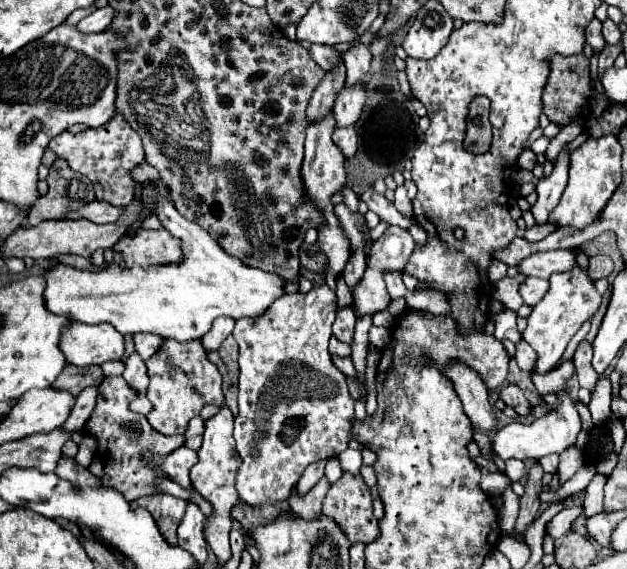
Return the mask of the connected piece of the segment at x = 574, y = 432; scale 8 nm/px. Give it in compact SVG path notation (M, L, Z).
M564 392L564 396L560 398L558 408L554 408L552 412L536 418L532 424L514 422L514 424L508 424L508 426L500 428L494 436L494 440L492 440L492 450L502 460L508 460L508 458L518 458L518 460L534 458L534 460L540 460L542 456L562 454L566 448L576 446L578 432L582 432L580 416L574 408L574 404L568 398L568 392Z

